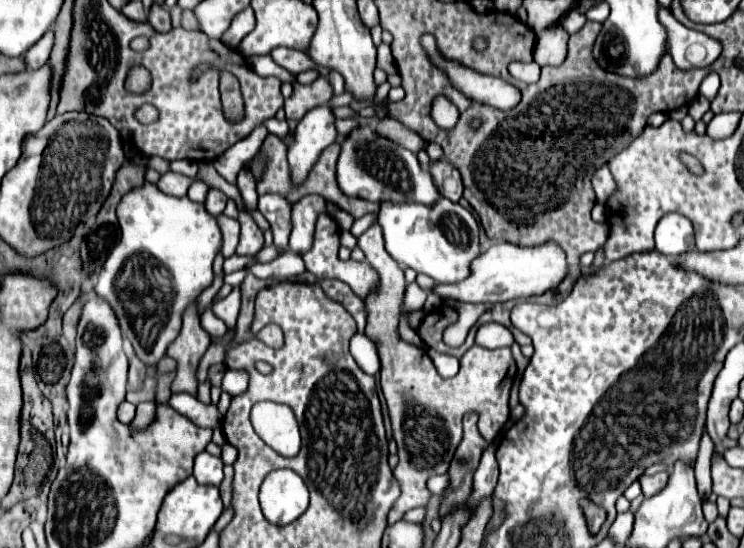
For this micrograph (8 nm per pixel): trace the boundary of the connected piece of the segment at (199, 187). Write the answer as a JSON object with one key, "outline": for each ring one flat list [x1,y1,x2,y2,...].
{"outline":[[194,182,188,188,188,198,194,200,194,202,204,202,206,200,206,192,208,192,208,186,204,182]]}

